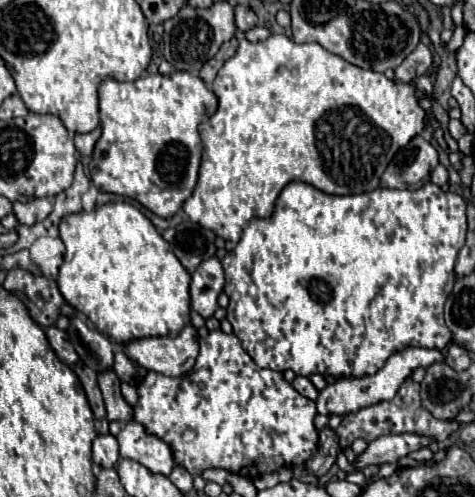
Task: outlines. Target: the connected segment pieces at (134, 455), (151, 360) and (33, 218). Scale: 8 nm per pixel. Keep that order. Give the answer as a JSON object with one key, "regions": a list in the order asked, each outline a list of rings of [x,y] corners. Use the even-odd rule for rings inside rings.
{"regions":[[[[128,422],[118,434],[120,456],[130,458],[146,466],[150,472],[168,476],[174,468],[172,448],[162,442],[158,436],[148,434],[146,428],[138,422]]],[[[186,326],[176,338],[138,338],[124,344],[124,354],[144,370],[182,376],[194,368],[198,356],[198,334],[192,326]]],[[[34,198],[26,202],[14,202],[14,214],[20,224],[34,224],[44,220],[52,210],[52,198]]]]}

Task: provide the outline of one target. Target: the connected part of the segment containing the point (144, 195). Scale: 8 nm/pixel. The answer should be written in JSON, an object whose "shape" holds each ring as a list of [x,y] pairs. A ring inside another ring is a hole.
{"shape":[[[190,72],[148,74],[134,82],[102,80],[100,90],[102,136],[90,160],[90,180],[102,192],[130,196],[160,218],[170,218],[190,198],[202,156],[198,124],[208,120],[218,100],[204,82]]]}

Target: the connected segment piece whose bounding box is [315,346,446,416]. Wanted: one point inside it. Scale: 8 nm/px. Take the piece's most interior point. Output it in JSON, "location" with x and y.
{"location":[346,395]}

